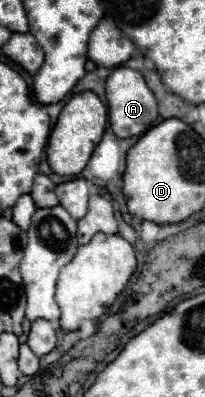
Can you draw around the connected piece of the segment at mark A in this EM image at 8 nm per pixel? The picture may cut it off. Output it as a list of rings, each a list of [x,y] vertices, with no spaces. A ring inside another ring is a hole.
[[[117,66],[107,78],[107,104],[109,104],[109,124],[117,138],[141,136],[151,128],[157,118],[157,100],[149,90],[145,78],[127,66]]]

